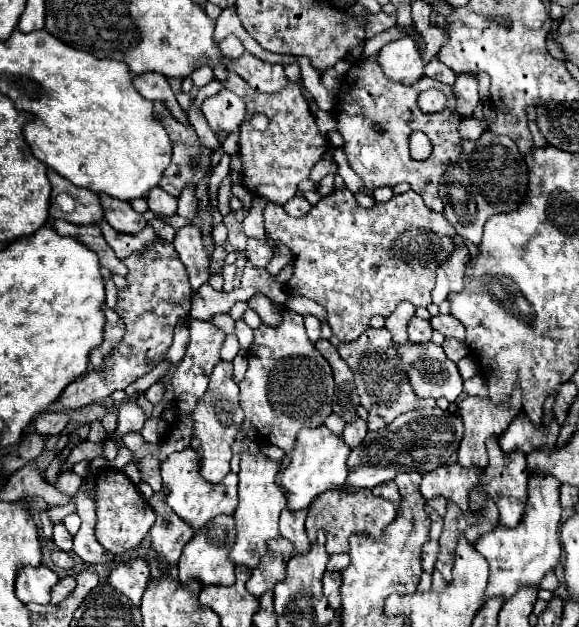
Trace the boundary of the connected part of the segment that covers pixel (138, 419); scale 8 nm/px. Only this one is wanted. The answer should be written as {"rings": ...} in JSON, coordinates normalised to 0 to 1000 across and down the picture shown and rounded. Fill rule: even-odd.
{"rings":[[[211,643],[204,652],[207,665],[204,665],[204,697],[218,694],[218,691],[231,691],[231,687],[245,687],[245,678],[252,671],[249,659],[242,656],[242,649],[235,643]]]}

